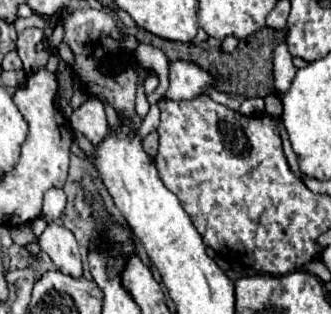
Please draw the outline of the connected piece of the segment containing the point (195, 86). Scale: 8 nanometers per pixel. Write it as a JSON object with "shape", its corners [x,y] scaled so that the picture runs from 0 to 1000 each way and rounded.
{"shape":[[[517,197],[511,204],[511,280],[498,312],[517,318],[577,318],[637,274],[644,248],[577,197]]]}

